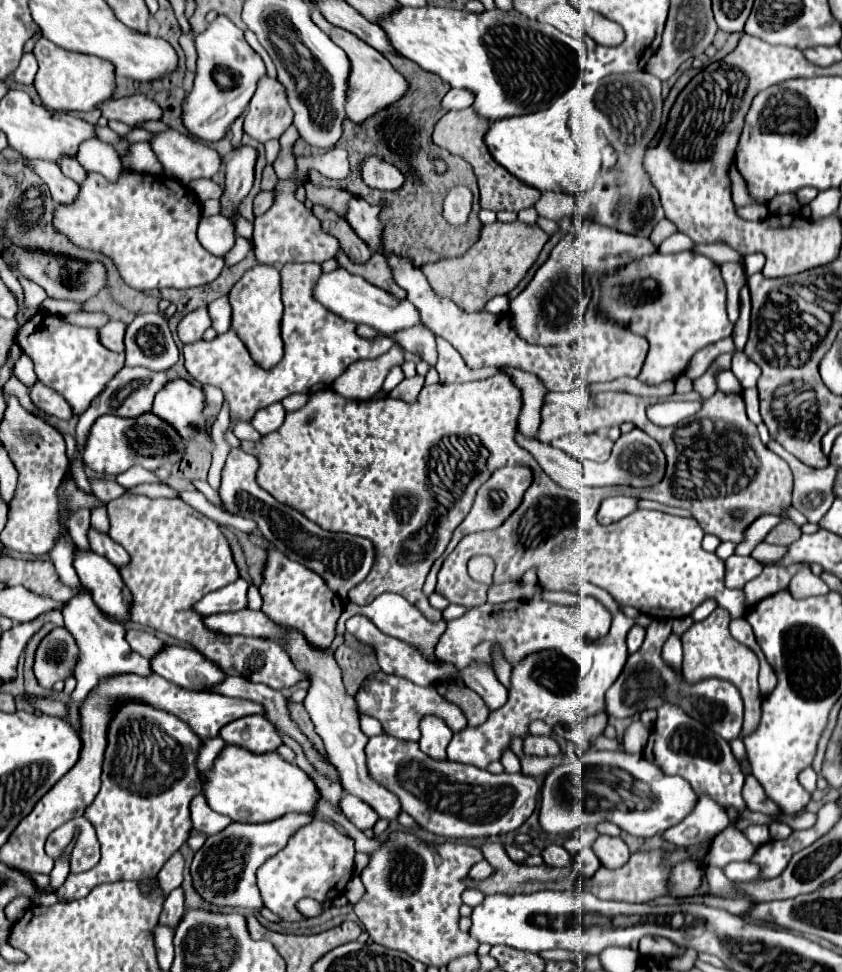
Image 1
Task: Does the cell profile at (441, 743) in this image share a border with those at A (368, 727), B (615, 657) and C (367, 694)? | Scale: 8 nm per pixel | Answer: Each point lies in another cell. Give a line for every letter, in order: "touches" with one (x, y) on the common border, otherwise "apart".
A: apart
B: touches (448, 744)
C: touches (432, 715)

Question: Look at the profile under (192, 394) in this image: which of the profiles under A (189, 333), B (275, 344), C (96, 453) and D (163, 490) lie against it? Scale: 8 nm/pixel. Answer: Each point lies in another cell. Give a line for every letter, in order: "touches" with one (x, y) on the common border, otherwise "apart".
A: apart
B: apart
C: touches (169, 424)
D: apart

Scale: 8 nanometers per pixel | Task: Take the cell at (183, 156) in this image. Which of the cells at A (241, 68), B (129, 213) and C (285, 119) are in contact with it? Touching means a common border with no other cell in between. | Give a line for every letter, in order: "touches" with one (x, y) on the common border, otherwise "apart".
A: touches (199, 139)
B: touches (176, 179)
C: apart

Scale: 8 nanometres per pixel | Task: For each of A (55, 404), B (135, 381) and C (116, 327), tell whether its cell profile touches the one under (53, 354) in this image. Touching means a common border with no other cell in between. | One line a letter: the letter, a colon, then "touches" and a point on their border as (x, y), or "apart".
A: touches (59, 394)
B: touches (101, 389)
C: touches (107, 347)

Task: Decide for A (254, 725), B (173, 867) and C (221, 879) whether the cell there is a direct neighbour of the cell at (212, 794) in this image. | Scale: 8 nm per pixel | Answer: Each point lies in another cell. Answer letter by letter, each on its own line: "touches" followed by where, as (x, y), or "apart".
A: touches (250, 750)
B: apart
C: touches (275, 819)

